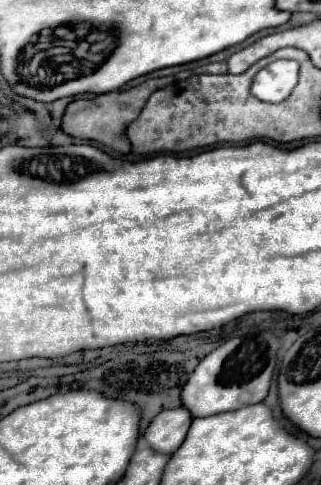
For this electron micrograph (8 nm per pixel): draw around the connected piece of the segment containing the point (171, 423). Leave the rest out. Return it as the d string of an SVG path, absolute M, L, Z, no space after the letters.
M186 408L164 410L152 418L144 432L144 440L148 446L160 454L172 454L180 448L186 438L186 432L192 424L192 416Z

